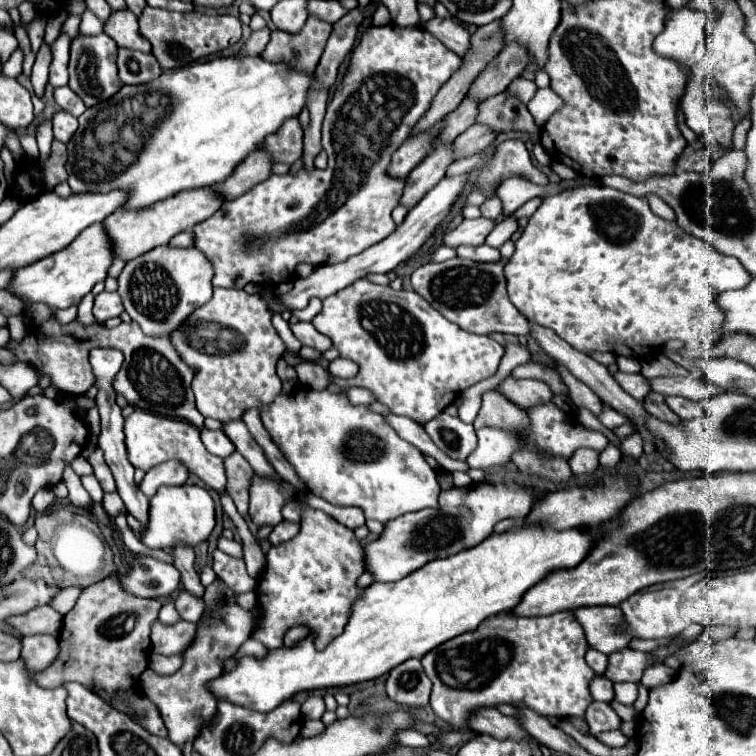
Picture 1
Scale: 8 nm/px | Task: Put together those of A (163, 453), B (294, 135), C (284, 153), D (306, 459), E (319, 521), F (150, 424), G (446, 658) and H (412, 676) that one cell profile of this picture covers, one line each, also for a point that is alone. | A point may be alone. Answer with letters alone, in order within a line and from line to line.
A F
B C
D
E
G
H

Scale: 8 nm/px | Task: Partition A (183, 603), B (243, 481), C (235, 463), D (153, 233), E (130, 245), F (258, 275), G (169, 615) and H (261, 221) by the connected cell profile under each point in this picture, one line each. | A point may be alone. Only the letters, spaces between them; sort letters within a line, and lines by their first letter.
A
B C
D E
F H
G

